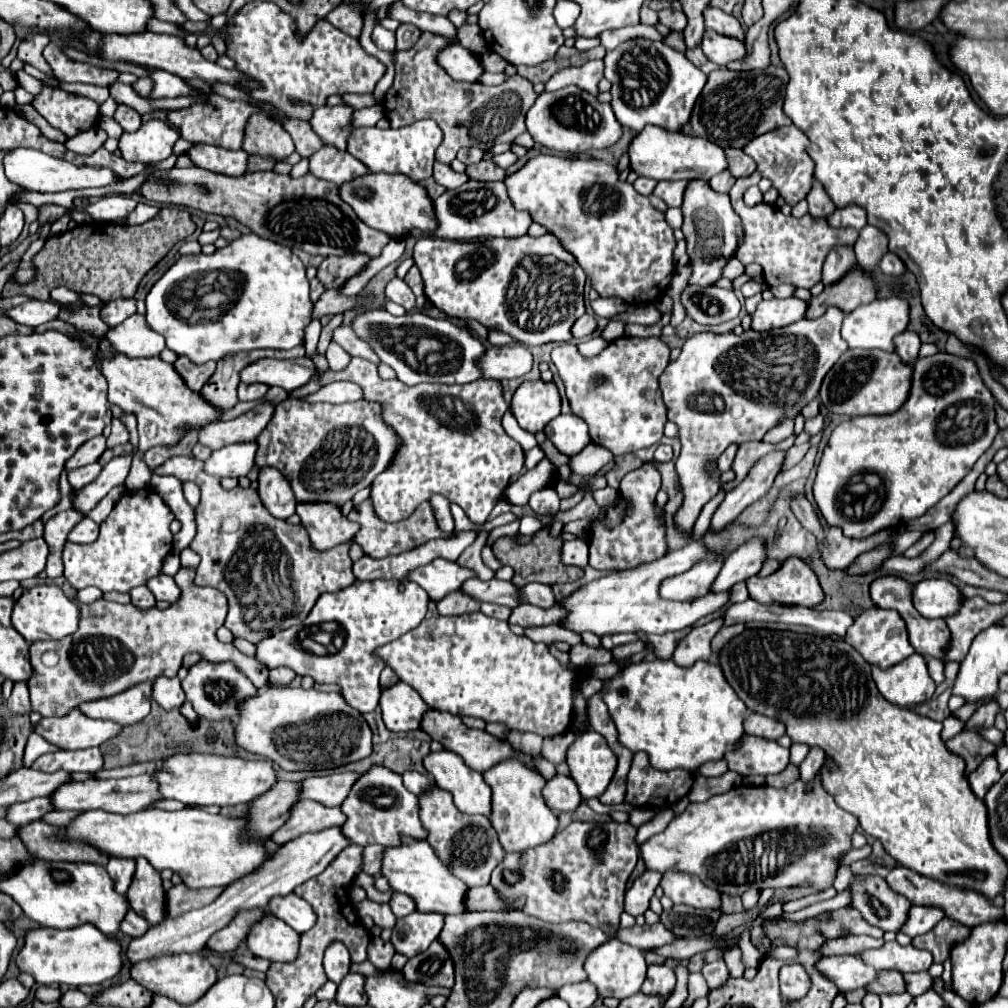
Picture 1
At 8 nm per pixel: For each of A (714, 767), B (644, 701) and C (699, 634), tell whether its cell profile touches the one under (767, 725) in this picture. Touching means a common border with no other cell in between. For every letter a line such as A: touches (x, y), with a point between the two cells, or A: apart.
A: apart
B: touches (743, 723)
C: apart

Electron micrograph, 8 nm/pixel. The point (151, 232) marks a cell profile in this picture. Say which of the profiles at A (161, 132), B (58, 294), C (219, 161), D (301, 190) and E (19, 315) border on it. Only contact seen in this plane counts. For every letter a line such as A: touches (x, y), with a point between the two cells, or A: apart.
A: apart
B: touches (64, 286)
C: apart
D: touches (168, 205)
E: touches (40, 299)

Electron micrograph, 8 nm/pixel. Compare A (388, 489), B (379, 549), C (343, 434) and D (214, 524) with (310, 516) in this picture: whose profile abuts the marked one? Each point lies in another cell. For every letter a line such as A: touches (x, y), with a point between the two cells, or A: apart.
A: apart
B: touches (355, 523)
C: touches (320, 503)
D: touches (314, 548)

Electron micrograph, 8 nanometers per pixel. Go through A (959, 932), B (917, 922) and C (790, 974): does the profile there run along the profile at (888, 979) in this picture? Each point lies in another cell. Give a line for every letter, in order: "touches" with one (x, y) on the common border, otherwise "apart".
A: apart
B: apart
C: apart

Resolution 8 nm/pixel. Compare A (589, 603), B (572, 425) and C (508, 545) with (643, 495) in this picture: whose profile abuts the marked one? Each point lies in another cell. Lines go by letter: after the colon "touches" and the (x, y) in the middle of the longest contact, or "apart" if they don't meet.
A: touches (637, 564)
B: apart
C: touches (565, 564)

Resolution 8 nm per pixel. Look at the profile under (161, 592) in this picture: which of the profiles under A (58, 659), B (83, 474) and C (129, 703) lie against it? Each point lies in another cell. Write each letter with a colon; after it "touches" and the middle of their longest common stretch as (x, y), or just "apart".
A: touches (178, 588)
B: apart
C: apart

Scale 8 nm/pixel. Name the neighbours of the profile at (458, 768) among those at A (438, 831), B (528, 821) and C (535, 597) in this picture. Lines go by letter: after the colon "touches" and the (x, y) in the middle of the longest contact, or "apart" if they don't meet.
A: touches (458, 808)
B: touches (491, 793)
C: apart

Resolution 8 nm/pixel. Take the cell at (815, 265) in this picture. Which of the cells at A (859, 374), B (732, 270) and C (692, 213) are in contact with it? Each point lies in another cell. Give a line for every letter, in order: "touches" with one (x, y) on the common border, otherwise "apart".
A: apart
B: touches (740, 261)
C: touches (740, 220)

